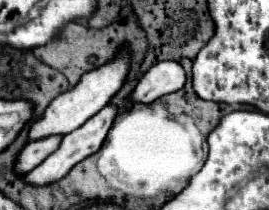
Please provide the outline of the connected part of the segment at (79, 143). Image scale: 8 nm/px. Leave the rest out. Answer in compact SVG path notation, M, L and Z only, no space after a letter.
M108 104L102 112L98 112L96 116L92 116L92 118L90 118L88 122L84 122L80 128L76 128L74 132L62 136L62 142L60 142L58 150L54 150L40 166L36 166L34 170L30 170L30 172L26 174L26 182L30 182L30 186L48 186L48 184L54 184L54 182L62 180L80 160L84 160L84 158L88 158L90 154L94 154L94 152L100 150L100 146L102 146L102 142L104 142L108 130L110 130L112 120L114 120L116 114L118 114L118 108L112 106L112 104Z

